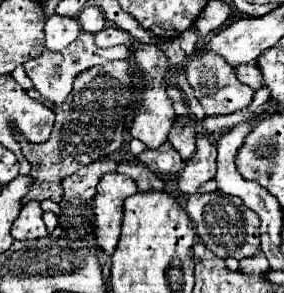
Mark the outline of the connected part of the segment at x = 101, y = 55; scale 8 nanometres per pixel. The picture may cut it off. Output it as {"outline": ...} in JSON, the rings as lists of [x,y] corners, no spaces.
{"outline":[[[80,32],[80,36],[70,44],[66,46],[62,52],[44,52],[42,56],[30,60],[24,64],[26,68],[26,74],[30,76],[30,80],[34,82],[34,88],[44,96],[48,98],[52,104],[60,104],[64,102],[64,98],[70,94],[72,90],[72,82],[74,78],[92,68],[92,66],[102,66],[104,62],[110,62],[110,60],[124,60],[130,56],[130,50],[126,46],[114,46],[114,48],[98,48],[94,44],[94,34],[88,34],[88,32]]]}

